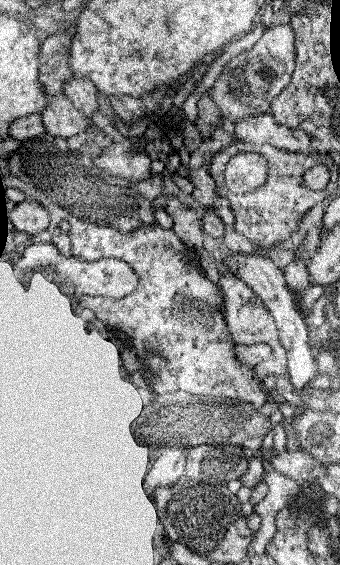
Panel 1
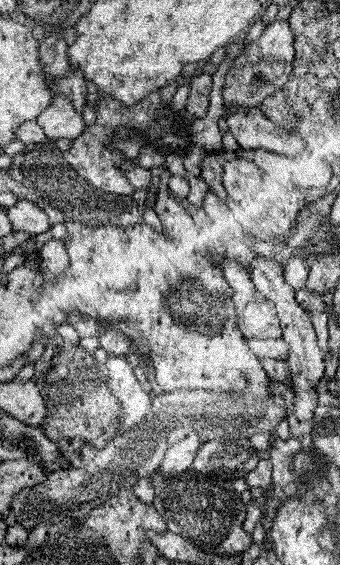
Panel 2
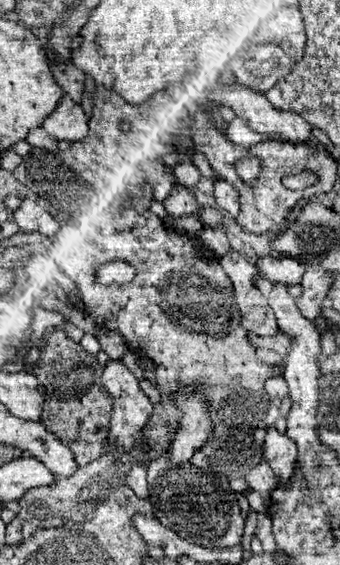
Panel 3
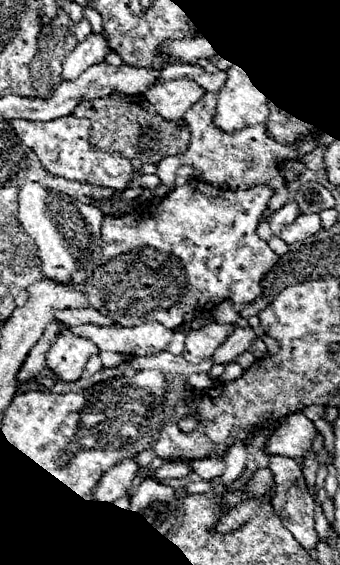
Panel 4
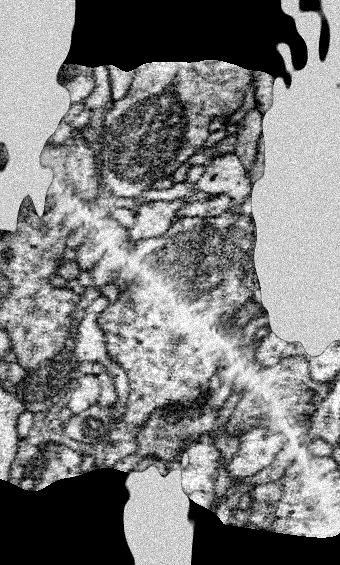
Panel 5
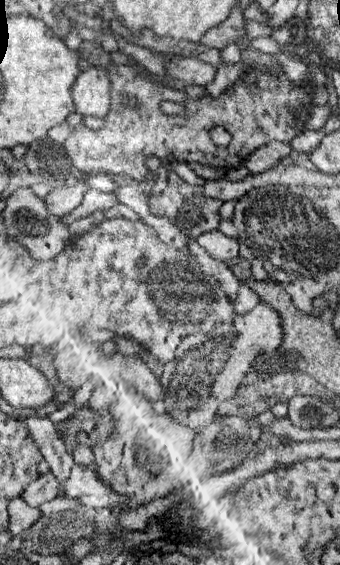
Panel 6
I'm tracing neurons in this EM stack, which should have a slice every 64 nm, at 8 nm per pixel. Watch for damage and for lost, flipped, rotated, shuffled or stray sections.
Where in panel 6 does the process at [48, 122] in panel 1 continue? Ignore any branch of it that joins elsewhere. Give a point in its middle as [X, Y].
[91, 91]

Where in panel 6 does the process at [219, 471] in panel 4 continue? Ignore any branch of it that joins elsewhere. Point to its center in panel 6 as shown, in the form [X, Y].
[268, 157]

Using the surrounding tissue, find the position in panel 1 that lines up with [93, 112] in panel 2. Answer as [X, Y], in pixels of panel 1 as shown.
[98, 108]

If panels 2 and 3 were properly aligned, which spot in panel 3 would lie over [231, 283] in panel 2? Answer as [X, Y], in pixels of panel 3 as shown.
[230, 281]

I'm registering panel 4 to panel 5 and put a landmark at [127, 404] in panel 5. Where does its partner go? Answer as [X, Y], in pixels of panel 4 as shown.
[266, 202]

